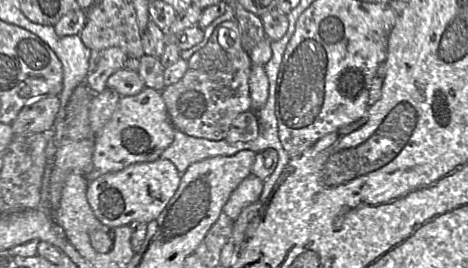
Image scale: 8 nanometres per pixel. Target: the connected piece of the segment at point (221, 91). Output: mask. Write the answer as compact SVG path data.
M237 21L218 25L207 44L188 60L185 75L176 83L165 87L161 96L176 130L186 135L208 140L225 140L233 120L252 109L249 77L252 69L250 54L241 45Z

